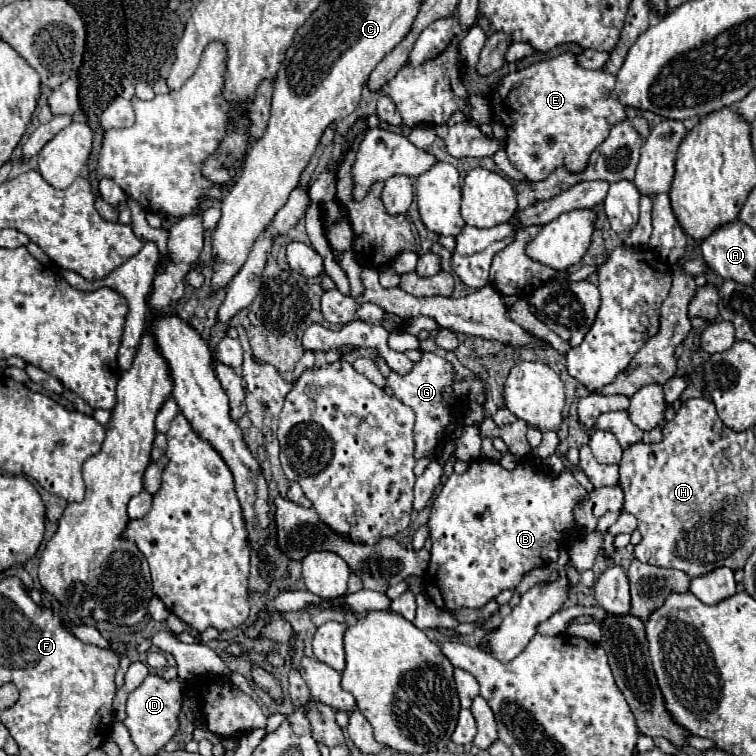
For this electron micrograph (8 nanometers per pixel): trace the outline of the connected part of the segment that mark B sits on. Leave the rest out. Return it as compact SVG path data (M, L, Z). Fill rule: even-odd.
M477 459L463 475L451 473L431 507L427 523L429 539L433 543L431 563L425 573L427 595L439 609L455 611L461 607L483 607L501 591L513 591L525 573L557 559L565 531L575 525L573 507L585 495L587 491L577 483L571 471L565 469L557 477L547 477L543 469L531 467L525 461L521 461L517 469L507 471L497 461Z

